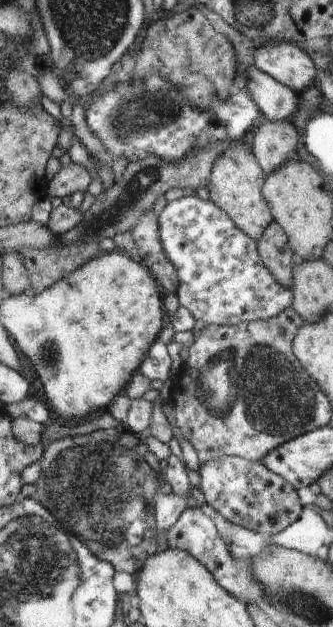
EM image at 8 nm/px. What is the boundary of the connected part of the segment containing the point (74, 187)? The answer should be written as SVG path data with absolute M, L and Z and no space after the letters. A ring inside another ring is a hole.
M72 162L67 167L61 167L61 170L47 182L46 191L49 196L63 198L73 192L85 192L88 189L92 182L89 171L84 166L83 169L71 169L71 165L77 163Z

